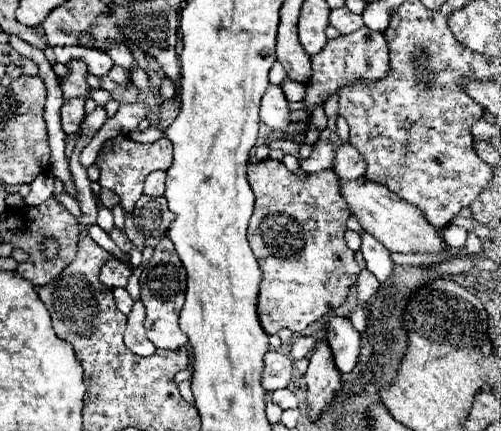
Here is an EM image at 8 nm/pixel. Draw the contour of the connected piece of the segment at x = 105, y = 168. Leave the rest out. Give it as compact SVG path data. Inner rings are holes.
M118 135L112 139L114 147L108 153L100 153L96 159L96 165L100 169L100 177L98 183L104 189L110 189L112 193L116 193L120 197L120 207L124 213L132 213L136 201L142 195L142 181L146 179L148 173L162 169L168 171L172 165L172 145L166 137L144 145L144 143L134 143L130 137L126 135Z

